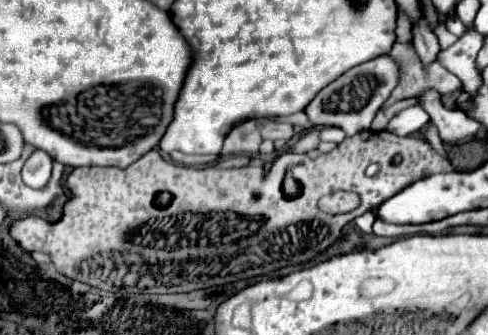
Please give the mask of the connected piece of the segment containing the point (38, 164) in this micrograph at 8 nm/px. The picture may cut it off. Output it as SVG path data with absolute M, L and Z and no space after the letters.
M35 149L31 153L21 171L23 182L29 187L43 187L47 181L49 181L49 175L51 175L51 157L41 151L41 149Z

